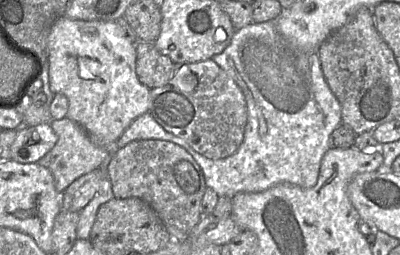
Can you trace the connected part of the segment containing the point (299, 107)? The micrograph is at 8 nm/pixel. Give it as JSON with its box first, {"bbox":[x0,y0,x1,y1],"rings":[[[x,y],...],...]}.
{"bbox":[117,21,342,198],"rings":[[[275,21],[252,23],[238,29],[228,46],[211,58],[241,89],[247,108],[244,139],[238,150],[223,159],[210,159],[196,152],[183,139],[165,131],[149,112],[136,118],[117,140],[119,149],[135,140],[163,140],[185,149],[201,167],[208,188],[233,198],[238,193],[262,192],[279,183],[303,188],[315,186],[323,156],[331,147],[332,132],[342,123],[341,105],[330,90],[317,53],[304,53],[289,44],[277,31]]]}

